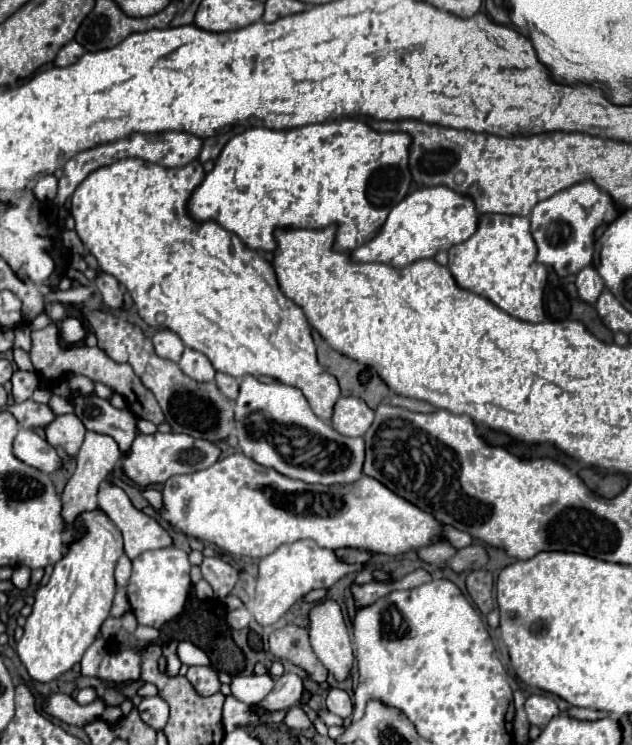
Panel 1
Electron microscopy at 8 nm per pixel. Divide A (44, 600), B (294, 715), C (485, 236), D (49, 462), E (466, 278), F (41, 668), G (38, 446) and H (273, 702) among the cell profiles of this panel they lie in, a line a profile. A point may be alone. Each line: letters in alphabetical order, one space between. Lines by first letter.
A F
B
C E
D G
H

